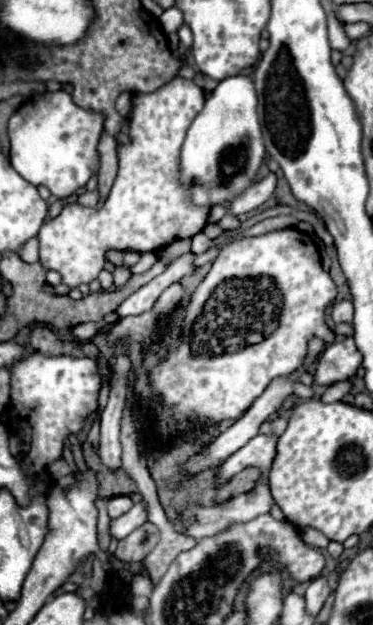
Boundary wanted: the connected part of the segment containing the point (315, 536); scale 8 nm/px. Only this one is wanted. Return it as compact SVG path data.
M307 527L307 529L303 529L303 541L307 543L307 545L311 545L311 547L327 547L329 545L329 539L321 533L321 531L317 531L317 529L311 529L311 527Z

